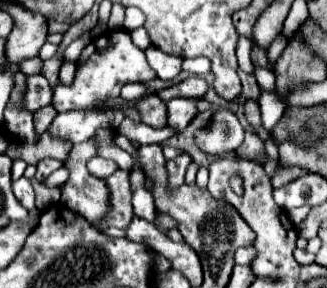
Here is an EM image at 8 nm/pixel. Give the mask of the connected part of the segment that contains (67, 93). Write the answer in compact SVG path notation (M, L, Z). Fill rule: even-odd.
M105 30L97 38L93 38L83 54L77 60L77 70L75 78L69 86L65 86L61 80L55 84L55 100L53 106L57 112L67 112L67 110L85 110L85 108L95 108L101 110L101 102L109 98L117 98L121 88L129 82L149 82L155 78L155 72L145 60L145 52L139 50L131 42L129 30Z

